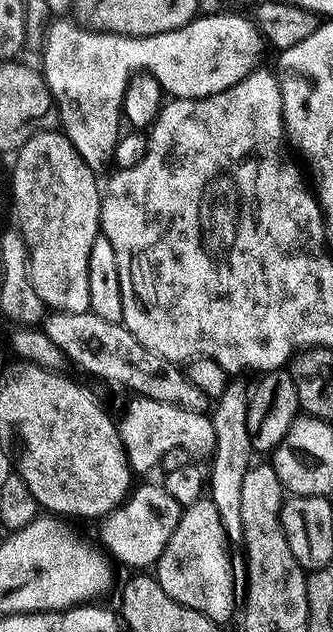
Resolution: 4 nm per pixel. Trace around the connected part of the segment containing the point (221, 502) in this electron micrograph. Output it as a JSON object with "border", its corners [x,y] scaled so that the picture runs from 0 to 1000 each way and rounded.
{"border":[[[727,600],[688,601],[667,625],[646,630],[634,642],[631,658],[649,706],[631,725],[637,737],[622,737],[619,742],[622,785],[643,796],[643,802],[655,802],[655,815],[667,821],[673,839],[697,853],[721,853],[733,847],[727,840],[727,756],[739,753],[739,745],[763,726],[757,725],[763,712],[751,701],[751,682],[739,676],[751,609],[715,601]]]}

